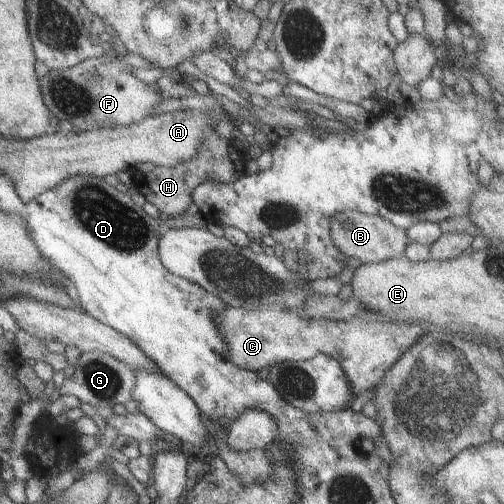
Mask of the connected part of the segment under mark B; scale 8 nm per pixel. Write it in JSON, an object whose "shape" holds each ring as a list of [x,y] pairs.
{"shape":[[[359,212],[332,214],[328,220],[328,231],[331,244],[347,258],[359,260],[360,264],[375,264],[399,257],[409,243],[403,229],[376,215]]]}

